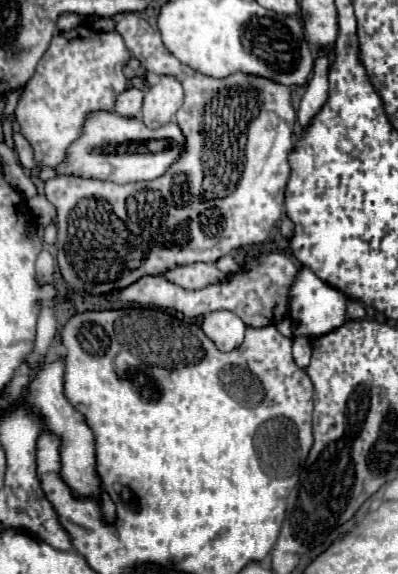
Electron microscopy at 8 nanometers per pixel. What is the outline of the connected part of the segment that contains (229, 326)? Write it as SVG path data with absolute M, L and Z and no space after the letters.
M217 310L217 312L205 314L201 322L201 330L205 332L207 338L215 342L215 346L221 352L231 352L243 342L245 324L237 314L229 310Z

